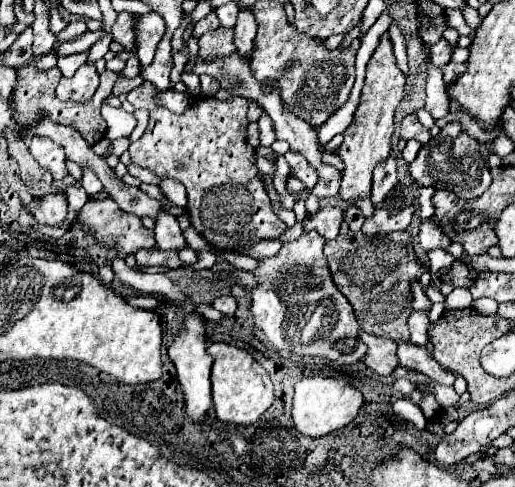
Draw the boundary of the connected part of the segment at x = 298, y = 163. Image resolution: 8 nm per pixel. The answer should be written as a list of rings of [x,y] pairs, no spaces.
[[[288,151],[286,159],[288,159],[288,165],[290,165],[290,171],[294,173],[294,177],[298,177],[300,181],[304,181],[306,189],[312,189],[318,183],[316,169],[312,169],[312,165],[306,161],[306,157],[302,153]]]

